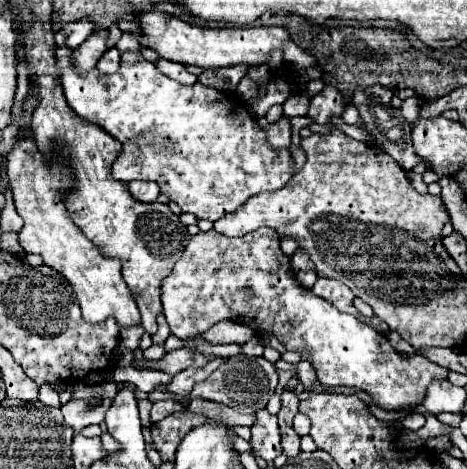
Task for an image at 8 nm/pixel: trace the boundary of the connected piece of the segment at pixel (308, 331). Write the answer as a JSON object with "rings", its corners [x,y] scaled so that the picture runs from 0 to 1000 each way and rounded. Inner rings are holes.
{"rings":[[[552,486],[548,495],[535,495],[518,507],[484,507],[463,490],[424,495],[420,503],[411,503],[394,533],[394,546],[377,559],[368,584],[347,606],[347,652],[364,708],[385,725],[415,721],[475,682],[527,691],[531,699],[548,704],[548,716],[587,712],[604,725],[612,746],[642,751],[647,768],[672,780],[685,819],[754,823],[779,832],[822,874],[857,874],[869,866],[904,861],[916,819],[934,806],[959,802],[955,785],[912,768],[899,755],[852,755],[848,746],[839,746],[822,712],[805,708],[784,687],[771,687],[762,674],[728,665],[702,640],[677,631],[668,618],[634,601],[621,550],[600,533],[595,495],[587,495],[582,486]]]}

